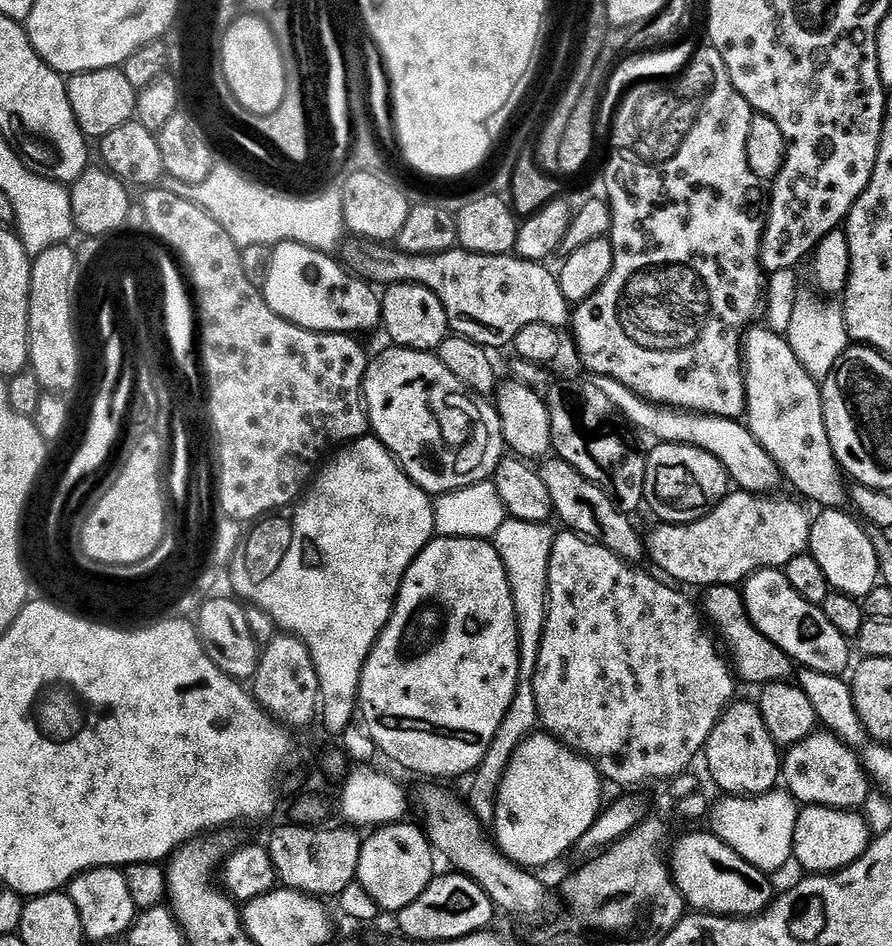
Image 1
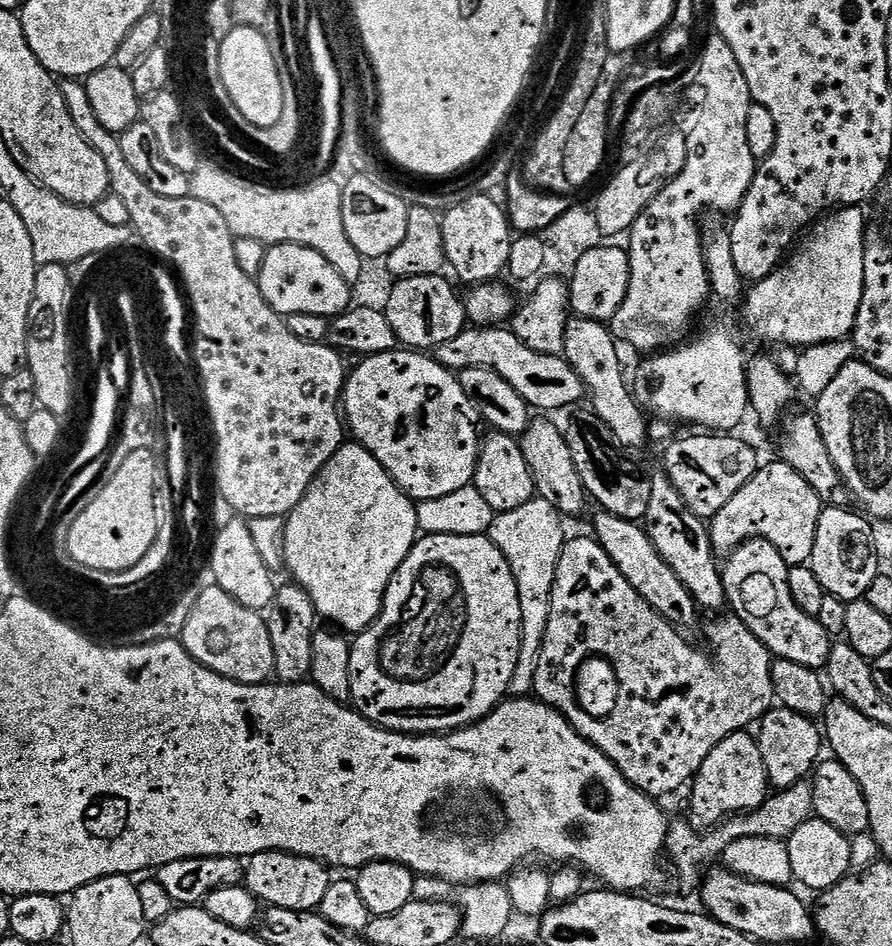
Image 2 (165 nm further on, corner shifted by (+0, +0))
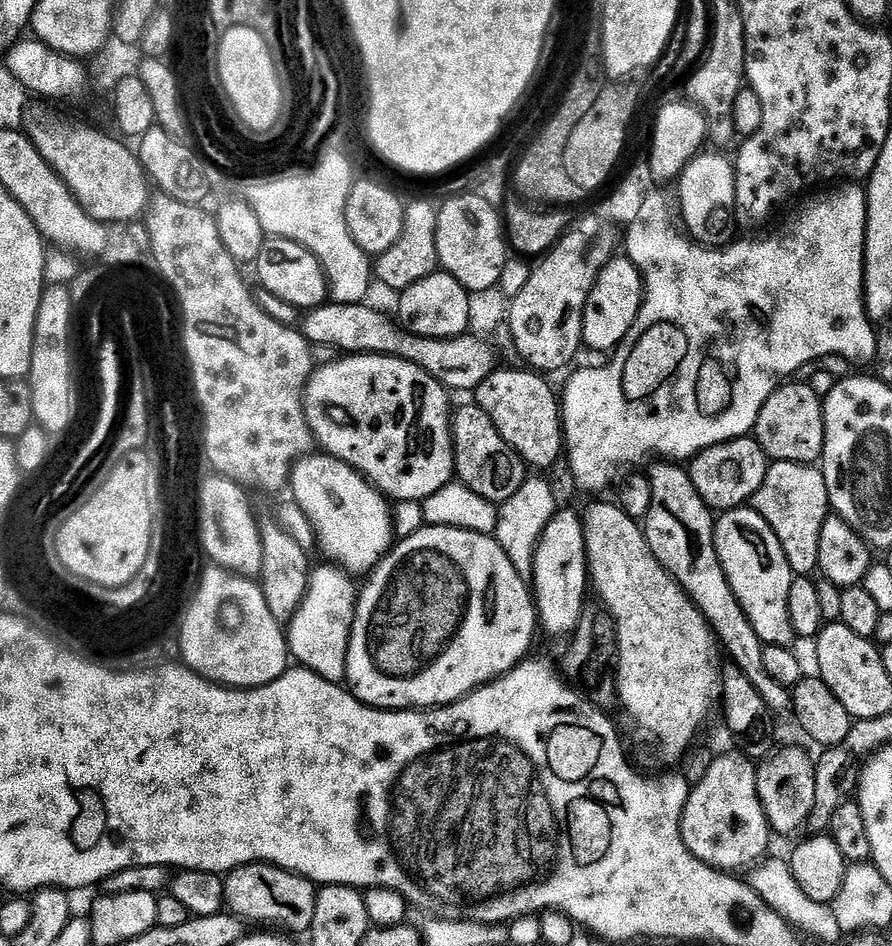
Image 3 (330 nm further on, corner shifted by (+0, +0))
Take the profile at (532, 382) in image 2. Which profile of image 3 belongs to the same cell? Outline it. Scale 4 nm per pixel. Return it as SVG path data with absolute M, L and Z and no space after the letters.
M325 302L319 308L311 309L302 325L304 337L309 344L319 346L325 344L328 348L341 348L344 354L375 354L377 356L397 356L400 360L408 360L411 364L417 364L422 370L426 370L439 384L444 385L449 390L457 388L460 392L471 393L478 385L484 381L488 375L497 367L496 352L488 345L487 339L465 334L463 336L453 336L451 340L435 340L425 336L415 336L413 332L404 329L391 315L380 320L384 312L379 307L368 308L367 303L363 304L337 304L335 302Z

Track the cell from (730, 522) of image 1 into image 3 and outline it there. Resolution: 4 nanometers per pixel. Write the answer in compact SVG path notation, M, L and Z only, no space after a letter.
M785 460L769 463L762 486L753 494L750 506L774 530L796 576L812 576L818 568L818 538L830 515L826 482L819 467Z

